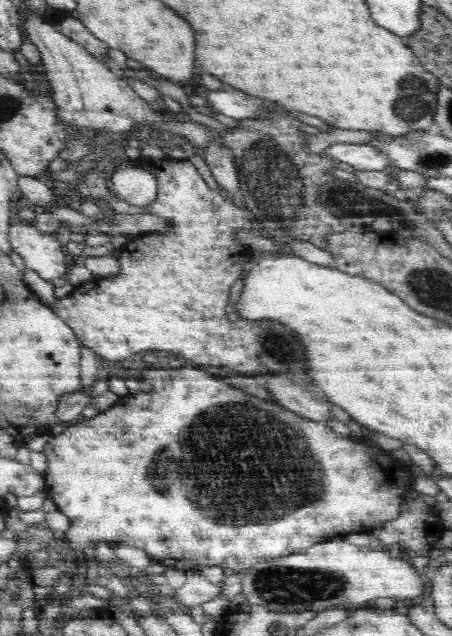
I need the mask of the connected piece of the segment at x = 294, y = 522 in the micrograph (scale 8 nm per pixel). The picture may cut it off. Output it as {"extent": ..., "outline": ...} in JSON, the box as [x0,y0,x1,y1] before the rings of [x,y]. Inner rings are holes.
{"extent":[43,368,412,573],"outline":[[[197,368],[151,370],[151,372],[141,374],[141,381],[153,384],[153,390],[129,393],[120,397],[111,408],[101,411],[92,419],[83,419],[80,423],[67,427],[61,434],[50,435],[44,446],[43,452],[47,455],[48,460],[47,470],[43,474],[44,490],[47,497],[51,498],[62,514],[65,514],[71,521],[71,526],[65,531],[64,540],[72,550],[82,552],[87,546],[95,548],[99,542],[106,542],[110,547],[117,546],[117,544],[128,544],[137,548],[145,548],[149,540],[151,542],[153,540],[167,542],[167,540],[175,538],[175,542],[179,542],[179,548],[173,548],[173,554],[163,554],[163,556],[151,554],[153,559],[159,560],[159,563],[166,568],[175,568],[186,572],[195,571],[195,568],[220,565],[224,569],[230,568],[239,573],[255,566],[257,562],[267,562],[271,558],[293,554],[297,550],[307,550],[309,546],[313,546],[313,542],[323,542],[323,540],[336,537],[344,538],[345,535],[353,534],[353,532],[368,533],[371,529],[400,516],[404,496],[412,488],[412,474],[408,471],[407,464],[396,460],[387,451],[381,452],[377,446],[371,448],[369,444],[359,446],[359,442],[341,438],[335,432],[331,432],[331,429],[327,430],[323,422],[315,422],[312,419],[303,418],[299,414],[293,414],[293,412],[285,410],[284,407],[281,408],[276,401],[273,401],[273,404],[263,402],[255,396],[241,392],[241,389],[237,390],[237,387],[231,385],[231,380],[209,376],[207,372],[197,370]],[[221,524],[229,524],[229,526],[223,526],[223,532],[217,534],[215,530],[219,530]],[[219,540],[221,540],[221,548],[225,548],[225,550],[217,552]],[[185,558],[187,560],[199,558],[201,564],[199,567],[197,564],[177,564],[177,560],[185,560]]]}

